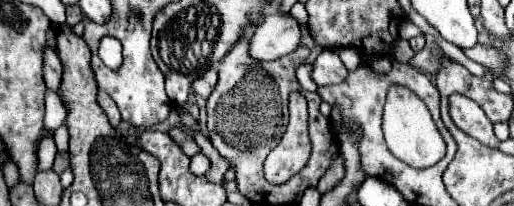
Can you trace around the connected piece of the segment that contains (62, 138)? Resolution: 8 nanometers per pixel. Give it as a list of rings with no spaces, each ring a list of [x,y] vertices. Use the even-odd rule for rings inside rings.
[[[61,124],[61,126],[55,130],[53,138],[55,138],[57,150],[59,150],[59,152],[65,152],[65,150],[67,150],[67,144],[69,144],[69,132],[67,132],[67,126]]]

